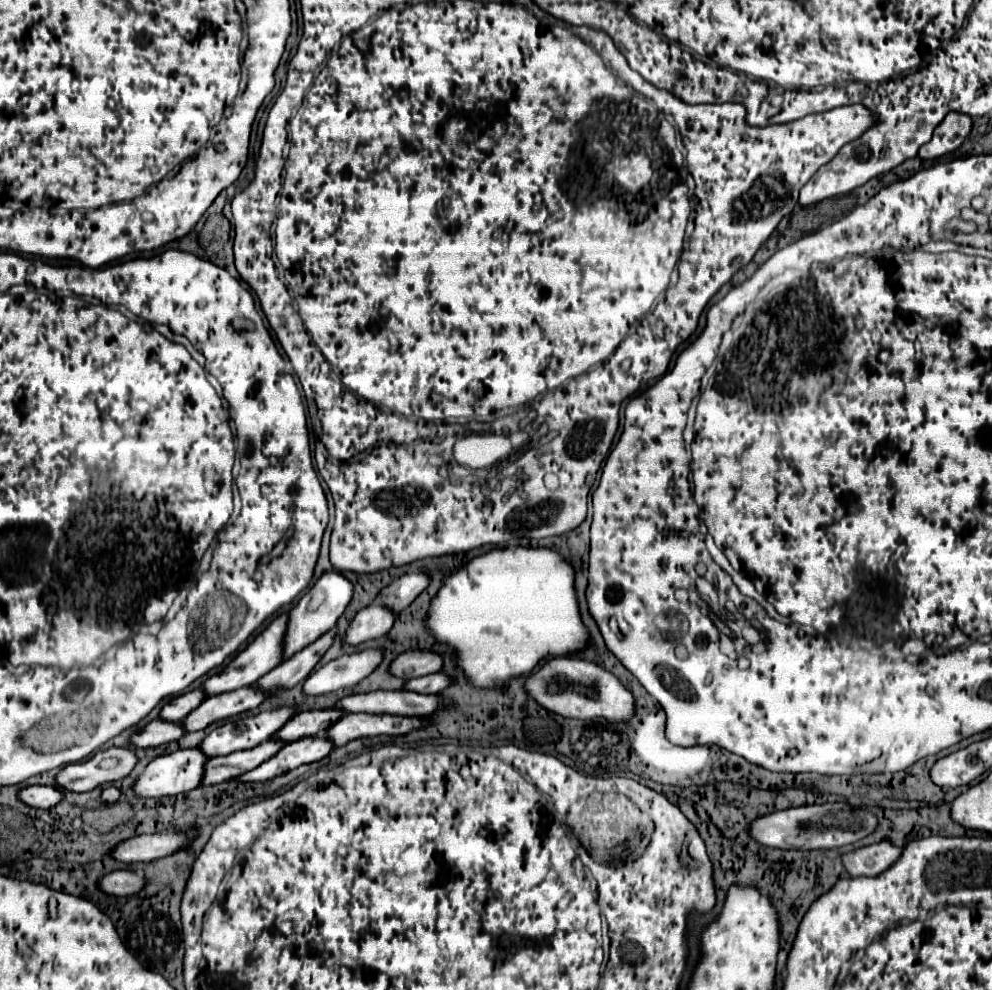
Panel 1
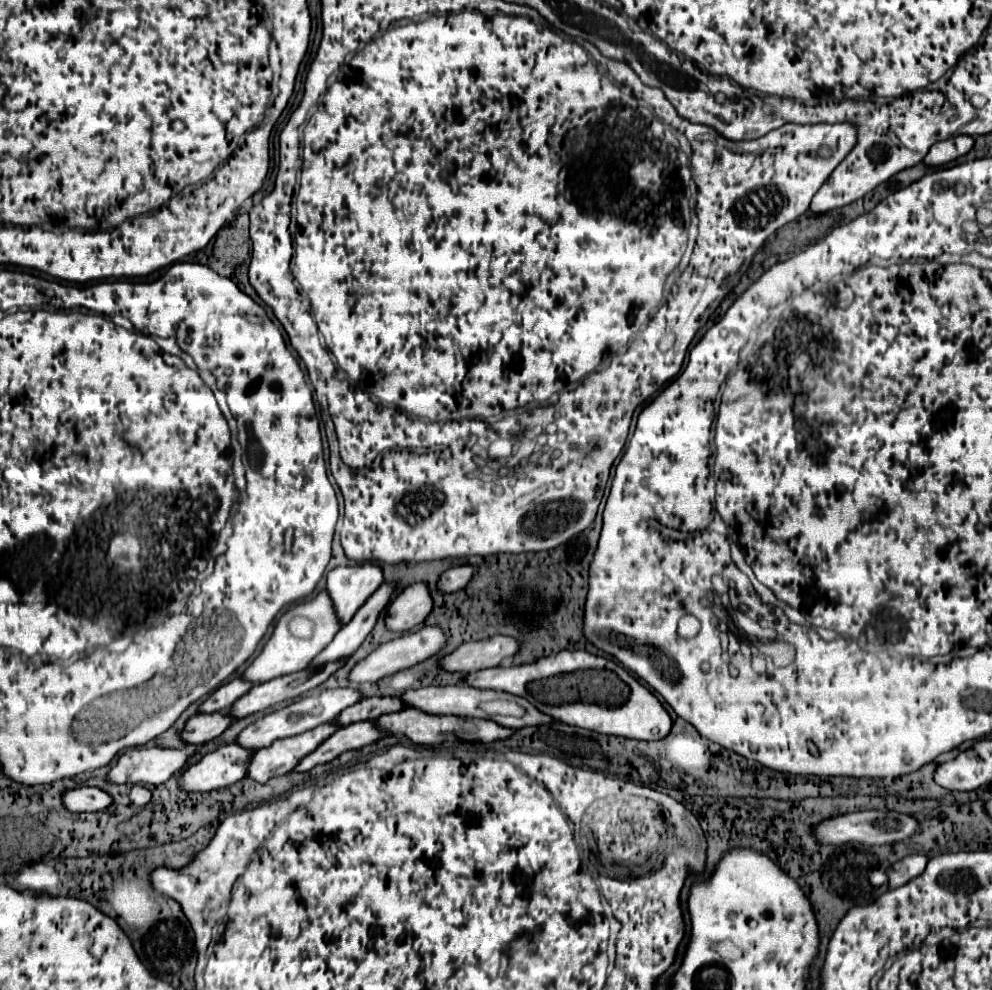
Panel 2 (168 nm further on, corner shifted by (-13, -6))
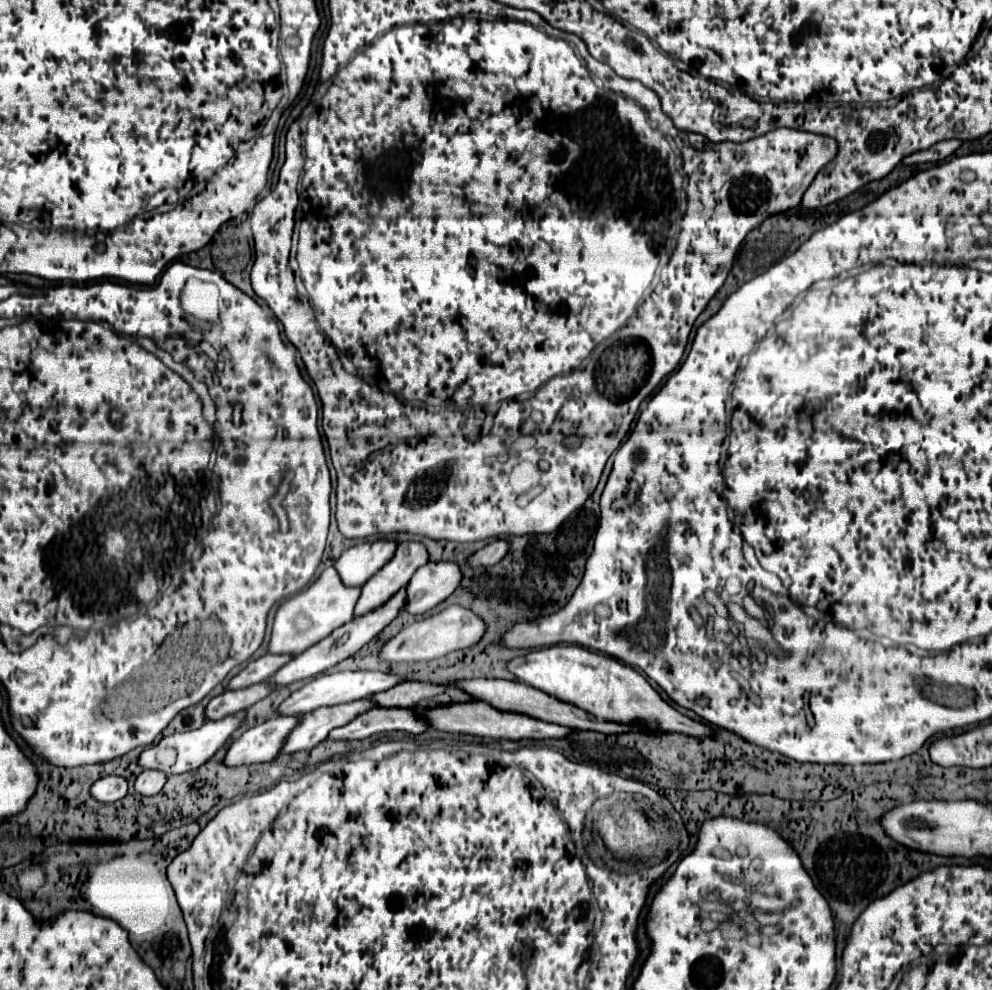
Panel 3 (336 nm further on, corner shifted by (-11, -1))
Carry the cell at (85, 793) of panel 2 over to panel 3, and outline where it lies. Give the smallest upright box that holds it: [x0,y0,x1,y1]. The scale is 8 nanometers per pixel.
[90,776,128,804]

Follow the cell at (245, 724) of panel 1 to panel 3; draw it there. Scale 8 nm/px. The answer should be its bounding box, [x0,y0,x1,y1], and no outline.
[278,672,400,716]

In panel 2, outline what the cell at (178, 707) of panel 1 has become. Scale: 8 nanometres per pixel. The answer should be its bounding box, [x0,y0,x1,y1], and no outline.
[200,679,254,713]

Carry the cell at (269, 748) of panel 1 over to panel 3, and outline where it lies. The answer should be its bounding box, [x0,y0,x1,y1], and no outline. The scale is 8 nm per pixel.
[280,698,374,754]

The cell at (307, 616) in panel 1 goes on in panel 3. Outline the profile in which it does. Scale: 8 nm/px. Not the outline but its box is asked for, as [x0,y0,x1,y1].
[334,542,394,588]

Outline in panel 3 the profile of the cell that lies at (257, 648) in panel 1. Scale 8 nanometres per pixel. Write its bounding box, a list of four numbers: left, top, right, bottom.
[268,566,360,656]

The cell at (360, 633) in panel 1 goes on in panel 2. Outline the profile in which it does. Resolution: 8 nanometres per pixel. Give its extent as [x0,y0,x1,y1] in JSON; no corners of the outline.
[386,581,434,631]

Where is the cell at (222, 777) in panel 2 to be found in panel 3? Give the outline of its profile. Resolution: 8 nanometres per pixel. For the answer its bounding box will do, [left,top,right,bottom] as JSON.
[222,718,298,766]

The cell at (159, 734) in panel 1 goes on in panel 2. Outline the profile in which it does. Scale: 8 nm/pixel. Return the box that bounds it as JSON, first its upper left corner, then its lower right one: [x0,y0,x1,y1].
[182,711,234,745]

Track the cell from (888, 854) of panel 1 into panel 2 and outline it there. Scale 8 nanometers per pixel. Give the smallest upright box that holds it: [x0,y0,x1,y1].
[888,855,928,889]

